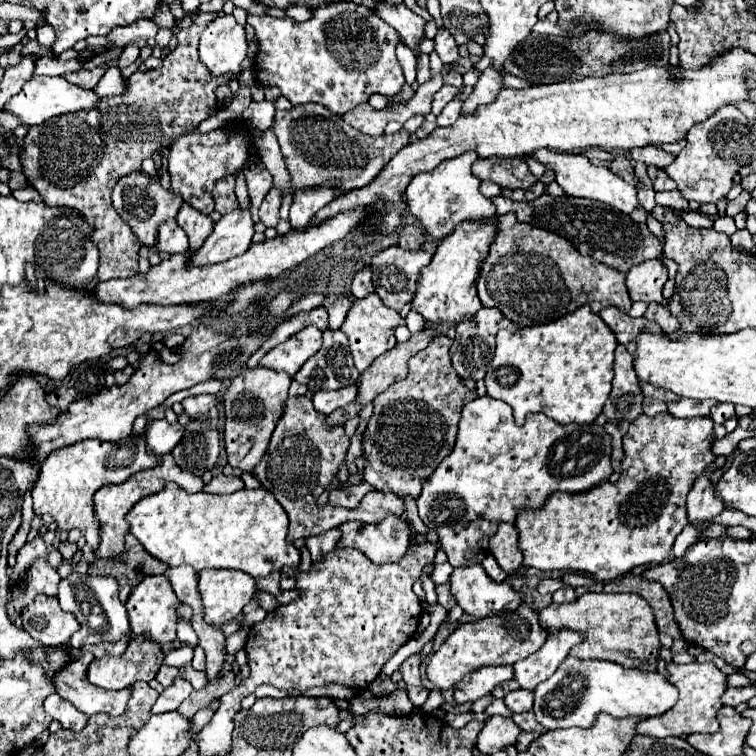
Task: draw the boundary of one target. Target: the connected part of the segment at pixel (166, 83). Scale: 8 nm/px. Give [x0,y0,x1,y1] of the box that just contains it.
[21,12,233,280]

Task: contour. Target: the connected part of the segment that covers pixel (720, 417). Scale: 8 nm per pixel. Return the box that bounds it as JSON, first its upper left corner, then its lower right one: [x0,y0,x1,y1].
[711,403,735,424]

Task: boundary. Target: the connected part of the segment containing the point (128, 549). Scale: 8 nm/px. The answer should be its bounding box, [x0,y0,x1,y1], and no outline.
[89,534,167,604]

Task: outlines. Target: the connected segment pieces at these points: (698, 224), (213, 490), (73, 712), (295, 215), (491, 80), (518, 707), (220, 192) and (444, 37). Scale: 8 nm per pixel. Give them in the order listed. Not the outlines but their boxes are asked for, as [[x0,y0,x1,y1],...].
[[681,212,713,228],[203,476,243,494],[45,694,89,732],[289,188,337,230],[461,70,503,116],[503,690,533,712],[213,176,239,214],[435,30,459,64]]

